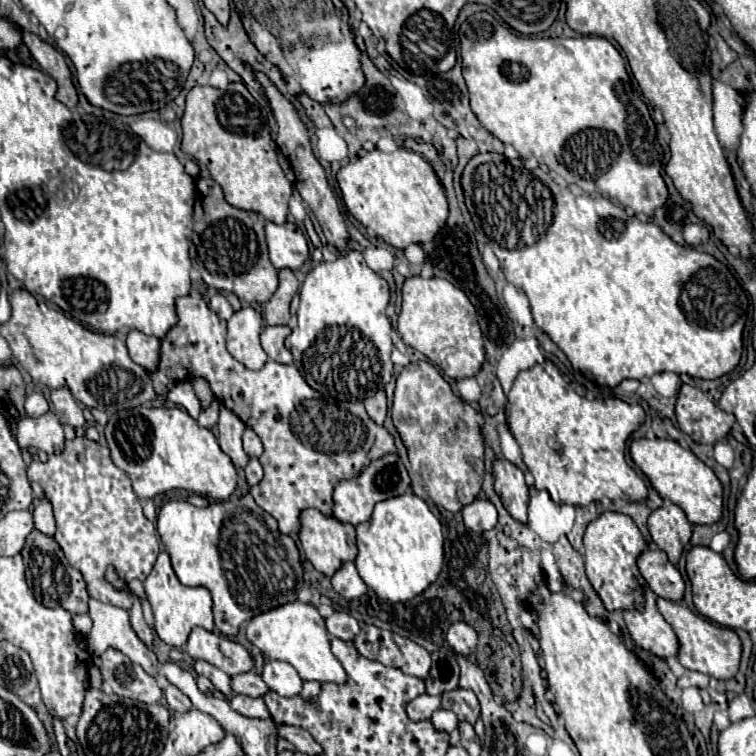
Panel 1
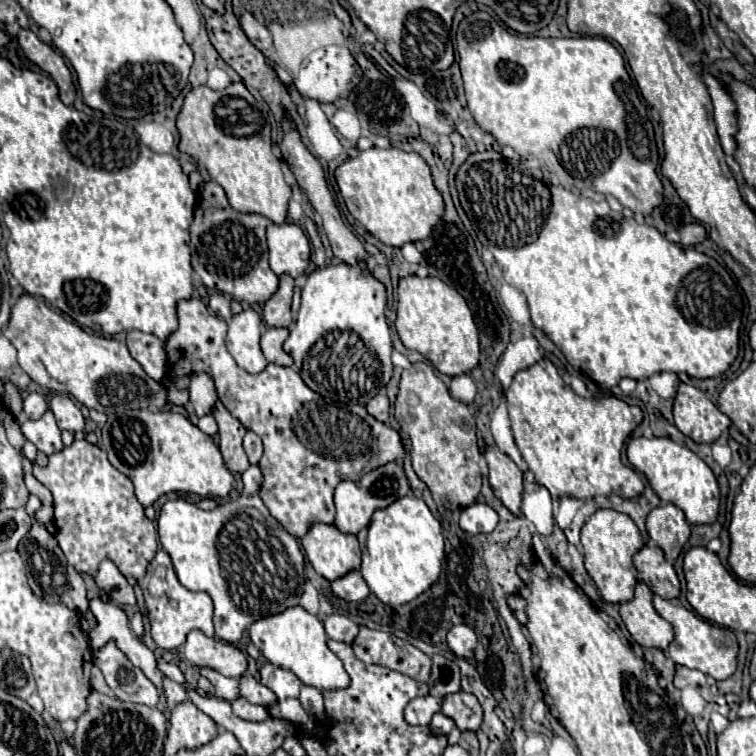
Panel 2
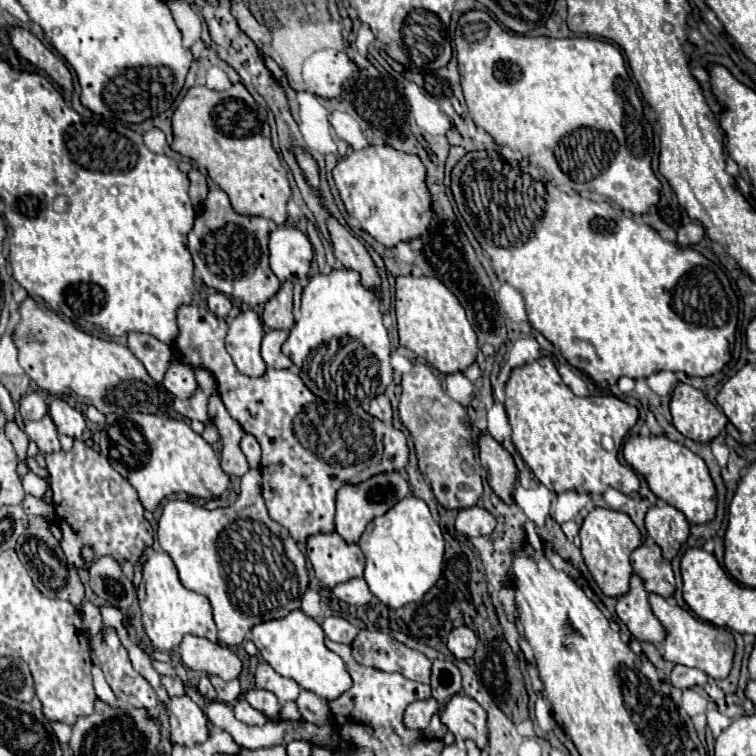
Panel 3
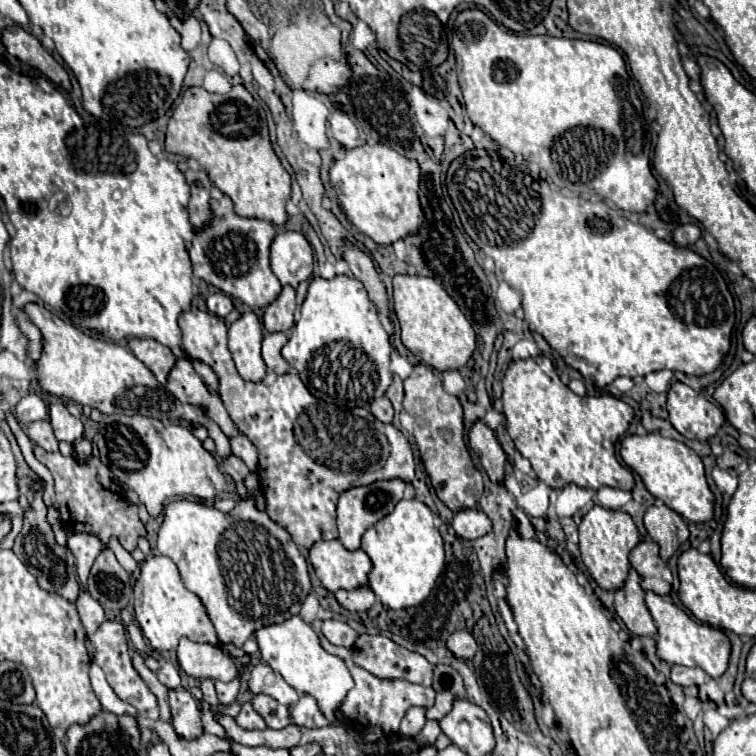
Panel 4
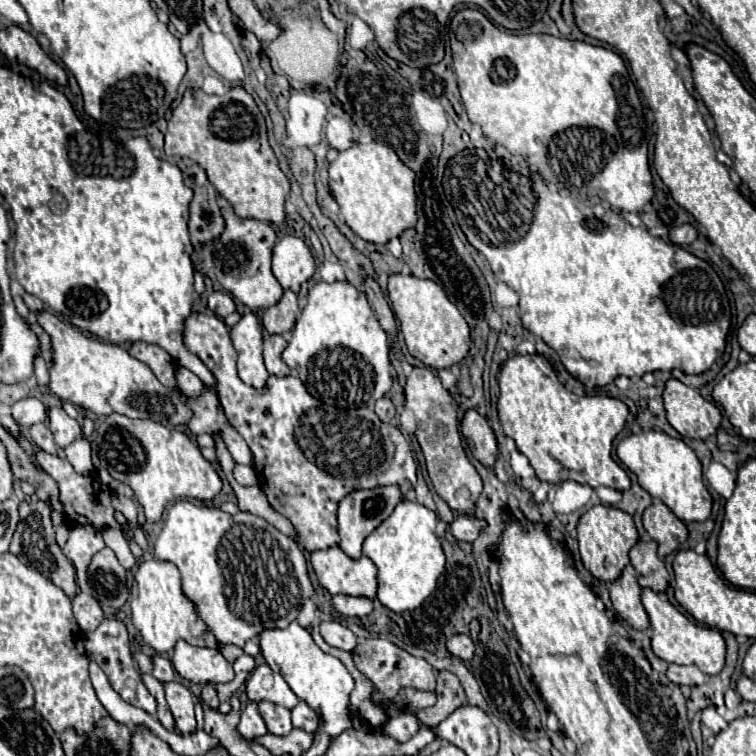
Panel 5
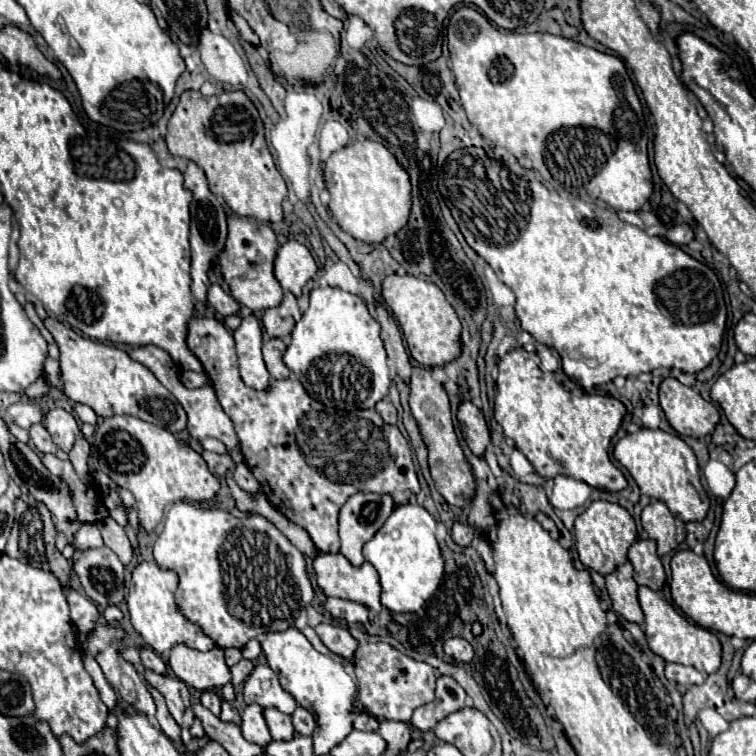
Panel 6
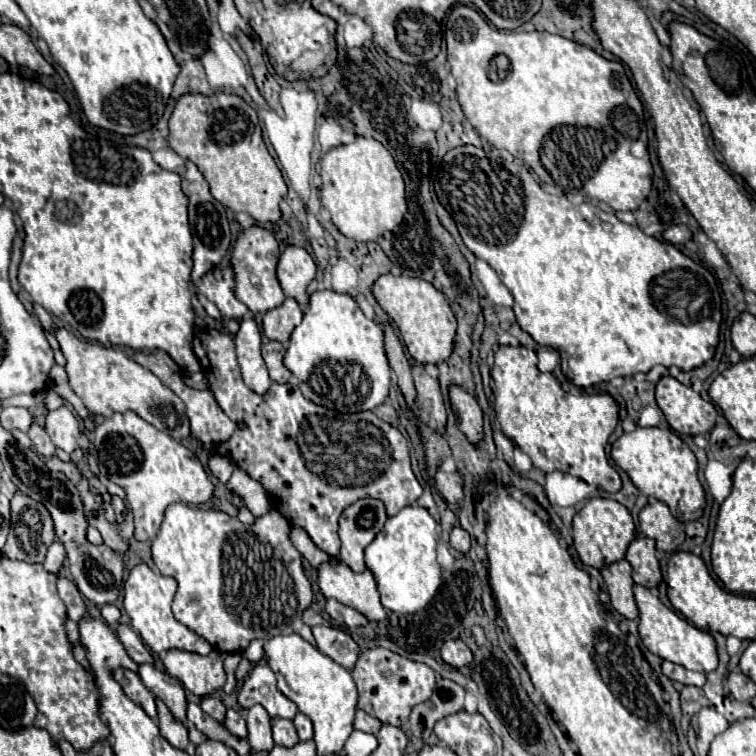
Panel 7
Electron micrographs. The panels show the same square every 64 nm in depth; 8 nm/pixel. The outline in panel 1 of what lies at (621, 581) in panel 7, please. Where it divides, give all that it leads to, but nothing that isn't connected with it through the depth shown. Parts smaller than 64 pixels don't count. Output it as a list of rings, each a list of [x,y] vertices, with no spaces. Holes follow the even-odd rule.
[[[646,590],[646,606],[644,612],[624,612],[624,620],[632,640],[646,652],[658,658],[678,658],[680,642],[672,630],[672,626],[664,620],[664,616],[656,608],[656,594]]]

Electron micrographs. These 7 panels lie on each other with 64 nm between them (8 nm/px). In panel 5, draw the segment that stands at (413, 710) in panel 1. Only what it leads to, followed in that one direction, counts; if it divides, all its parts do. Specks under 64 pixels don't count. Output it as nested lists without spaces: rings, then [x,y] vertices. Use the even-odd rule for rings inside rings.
[[[410,710],[410,712],[402,712],[400,716],[392,718],[382,730],[384,730],[384,734],[392,736],[398,742],[406,742],[418,732],[418,728],[420,728],[420,720],[418,720],[416,712]]]

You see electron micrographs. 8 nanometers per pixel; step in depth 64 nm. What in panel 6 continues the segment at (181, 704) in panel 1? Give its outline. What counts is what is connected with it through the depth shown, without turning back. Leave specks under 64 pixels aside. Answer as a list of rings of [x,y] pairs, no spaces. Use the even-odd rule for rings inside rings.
[[[142,648],[142,650],[140,650],[140,656],[142,656],[142,662],[144,662],[144,666],[146,666],[148,670],[152,670],[152,672],[156,672],[156,674],[162,674],[162,676],[168,674],[166,662],[164,662],[154,650]]]

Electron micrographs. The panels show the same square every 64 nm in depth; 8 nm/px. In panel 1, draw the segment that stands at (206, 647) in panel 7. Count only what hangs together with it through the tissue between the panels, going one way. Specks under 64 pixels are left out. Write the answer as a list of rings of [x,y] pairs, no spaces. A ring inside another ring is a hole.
[[[166,552],[158,554],[158,560],[150,572],[150,576],[144,580],[146,596],[154,612],[154,624],[156,624],[156,634],[160,640],[164,640],[170,646],[182,648],[190,636],[190,630],[194,626],[202,626],[206,630],[214,630],[214,620],[212,620],[212,598],[208,588],[204,586],[184,586],[172,566],[170,566],[170,556]]]

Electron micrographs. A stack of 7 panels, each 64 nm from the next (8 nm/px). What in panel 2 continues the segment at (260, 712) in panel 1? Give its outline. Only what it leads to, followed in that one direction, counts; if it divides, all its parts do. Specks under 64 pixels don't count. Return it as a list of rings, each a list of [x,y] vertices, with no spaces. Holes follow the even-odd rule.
[[[244,698],[232,700],[232,710],[234,710],[236,716],[240,716],[244,720],[252,720],[252,722],[262,722],[262,720],[266,720],[270,716],[264,706],[252,704],[252,702],[244,700]]]

